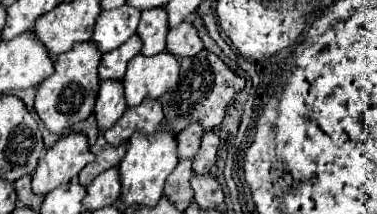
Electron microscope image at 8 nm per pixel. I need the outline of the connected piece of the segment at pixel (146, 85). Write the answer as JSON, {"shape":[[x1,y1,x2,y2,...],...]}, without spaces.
{"shape":[[168,51,154,57,136,55,128,63,128,71,122,79,128,107,136,107,144,99,158,99,164,95,172,85,176,85,178,73,180,63]]}

